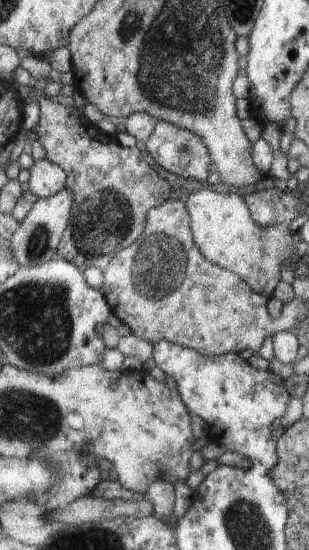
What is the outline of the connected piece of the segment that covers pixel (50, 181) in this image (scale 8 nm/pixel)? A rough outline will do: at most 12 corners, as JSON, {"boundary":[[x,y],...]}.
{"boundary":[[47,158],[31,169],[30,187],[40,199],[68,187],[68,172]]}

